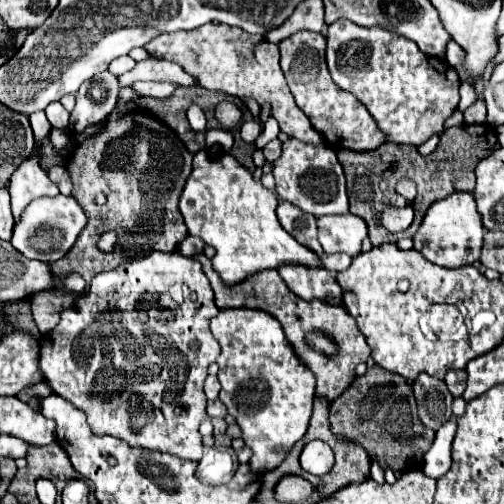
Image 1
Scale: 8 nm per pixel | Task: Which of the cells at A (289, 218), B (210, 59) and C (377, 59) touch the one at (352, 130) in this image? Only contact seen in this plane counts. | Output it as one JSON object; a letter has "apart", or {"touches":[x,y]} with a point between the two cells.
{"A":"apart","B":{"touches":[294,98]},"C":{"touches":[350,92]}}

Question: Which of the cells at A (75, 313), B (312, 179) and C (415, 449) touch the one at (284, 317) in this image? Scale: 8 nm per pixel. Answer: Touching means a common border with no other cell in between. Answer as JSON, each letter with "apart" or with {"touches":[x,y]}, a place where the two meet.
{"A":{"touches":[209,281]},"B":"apart","C":{"touches":[345,390]}}

